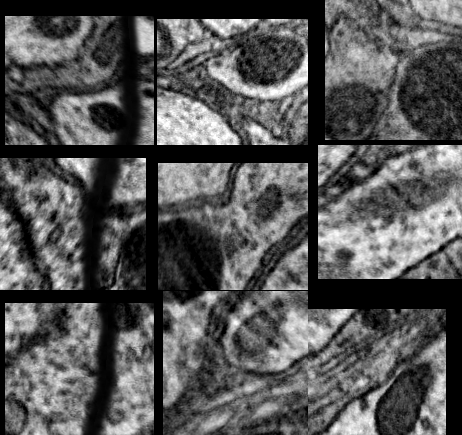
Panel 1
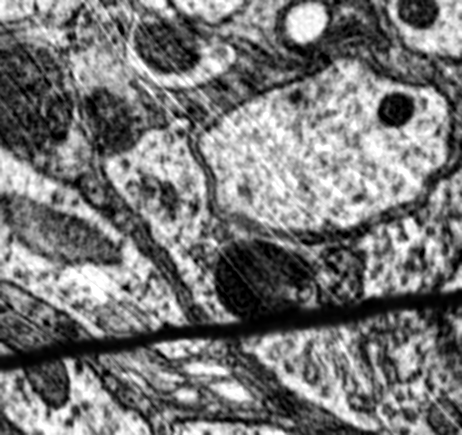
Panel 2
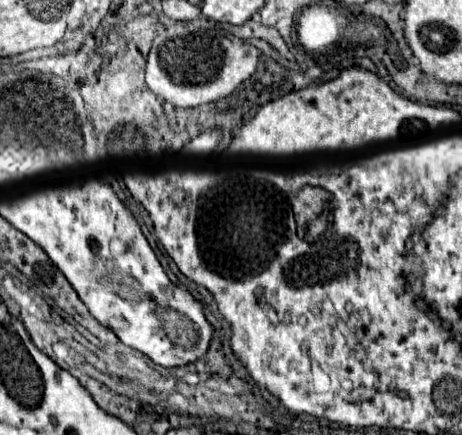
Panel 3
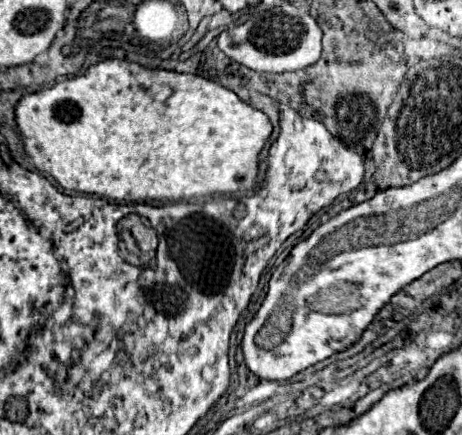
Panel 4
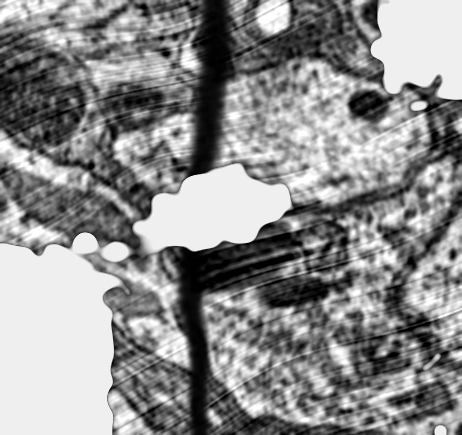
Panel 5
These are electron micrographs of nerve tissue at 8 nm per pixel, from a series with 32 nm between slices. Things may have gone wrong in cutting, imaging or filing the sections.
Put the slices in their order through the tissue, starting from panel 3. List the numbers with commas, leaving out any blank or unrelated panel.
3, 1, 2, 5, 4

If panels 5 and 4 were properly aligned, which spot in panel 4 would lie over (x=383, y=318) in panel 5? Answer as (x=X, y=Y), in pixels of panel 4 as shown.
(x=71, y=309)

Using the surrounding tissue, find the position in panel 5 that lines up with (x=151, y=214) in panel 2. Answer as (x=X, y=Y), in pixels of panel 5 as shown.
(x=154, y=184)

